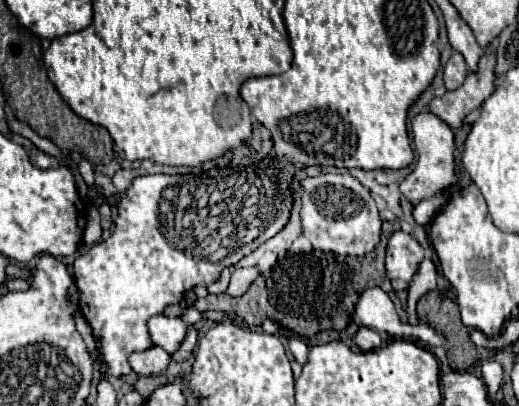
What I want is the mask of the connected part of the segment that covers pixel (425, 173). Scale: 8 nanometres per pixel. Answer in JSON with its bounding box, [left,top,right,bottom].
[400,114,456,206]

